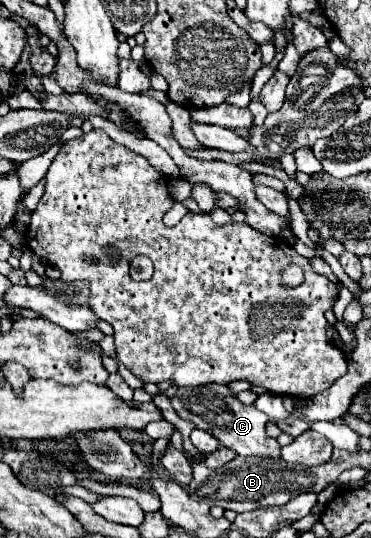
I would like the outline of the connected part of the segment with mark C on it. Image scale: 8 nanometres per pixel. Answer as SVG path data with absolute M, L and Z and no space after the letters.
M206 386L192 390L192 388L178 388L176 396L172 398L172 406L180 418L190 420L196 428L210 432L222 446L234 450L238 456L256 456L256 458L280 458L280 444L276 438L264 436L268 416L260 412L256 406L242 404L236 396L218 396L206 390Z

